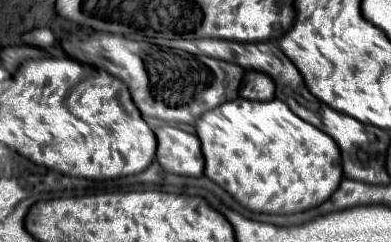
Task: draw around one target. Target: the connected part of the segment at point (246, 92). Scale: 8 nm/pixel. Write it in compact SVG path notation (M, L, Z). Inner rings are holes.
M247 70L239 88L239 96L247 100L271 100L275 98L275 84L267 74L259 74L257 70Z

